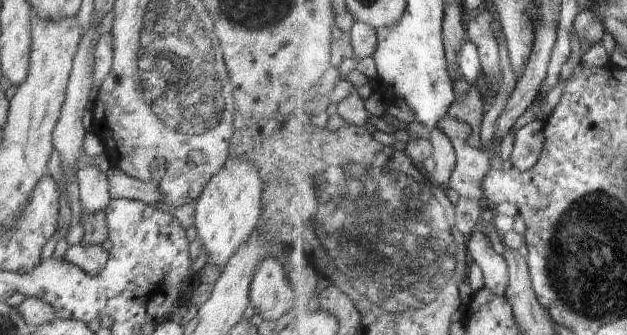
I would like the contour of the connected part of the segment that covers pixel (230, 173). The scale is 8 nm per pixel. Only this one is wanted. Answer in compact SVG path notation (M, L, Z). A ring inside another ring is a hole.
M229 158L225 166L209 180L197 199L195 228L207 255L206 264L218 264L222 268L236 248L241 246L260 222L262 213L262 178L256 166L245 158Z

